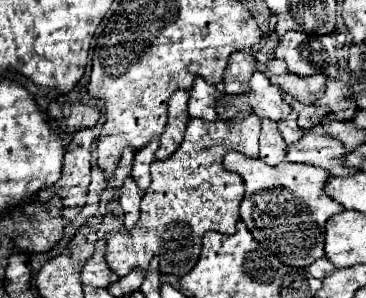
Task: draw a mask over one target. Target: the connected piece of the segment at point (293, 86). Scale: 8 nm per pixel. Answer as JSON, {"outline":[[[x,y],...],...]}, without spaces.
{"outline":[[[288,72],[282,76],[272,76],[270,82],[274,86],[280,86],[286,94],[292,94],[302,104],[314,104],[326,90],[326,76],[324,74],[300,78],[300,76],[292,76]]]}

